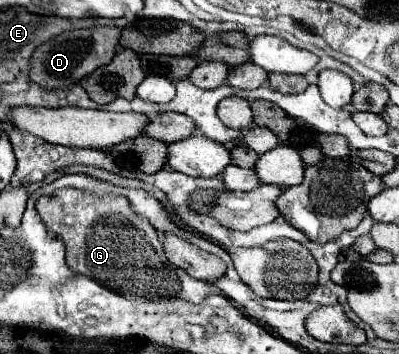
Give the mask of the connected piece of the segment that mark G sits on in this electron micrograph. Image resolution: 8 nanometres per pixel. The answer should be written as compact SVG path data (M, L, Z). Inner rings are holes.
M63 188L55 196L41 196L37 212L45 228L63 240L67 248L67 266L83 276L89 276L117 294L135 294L145 298L183 298L201 304L209 294L219 294L219 288L209 282L187 276L175 268L163 254L163 246L155 228L133 214L125 196L93 198L85 192Z

